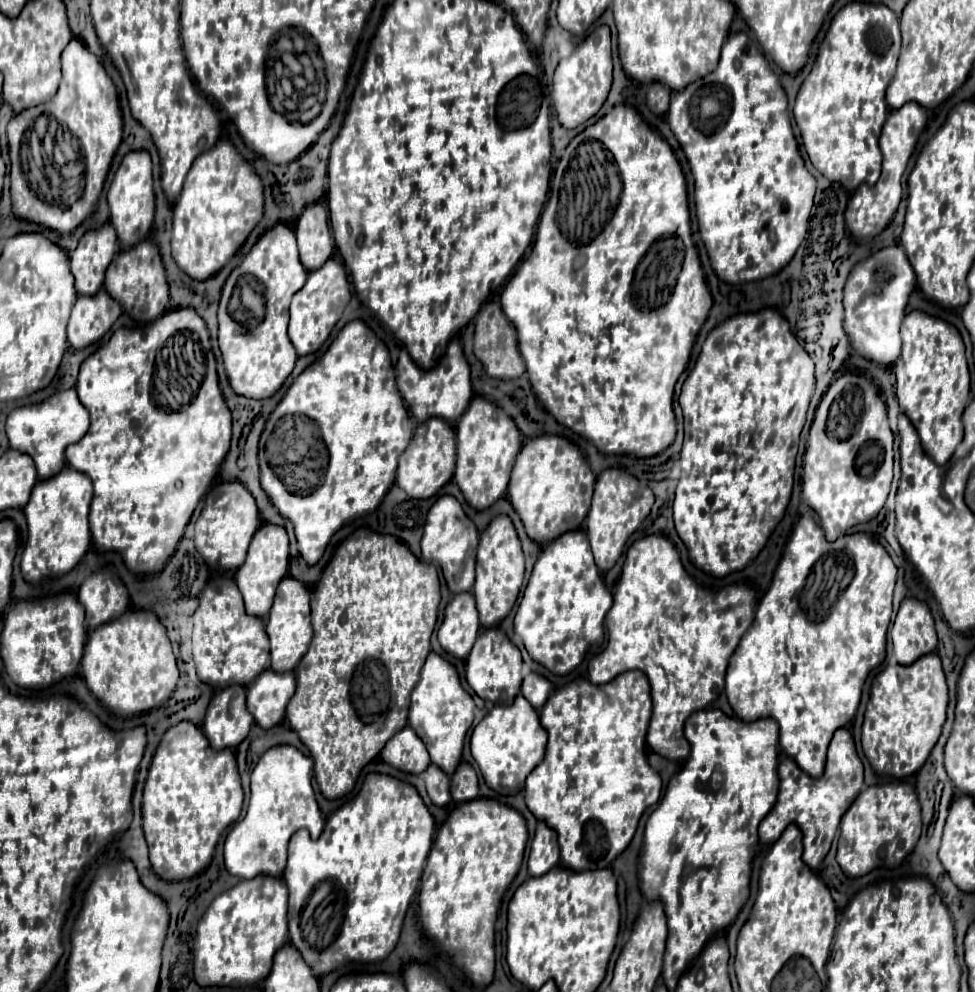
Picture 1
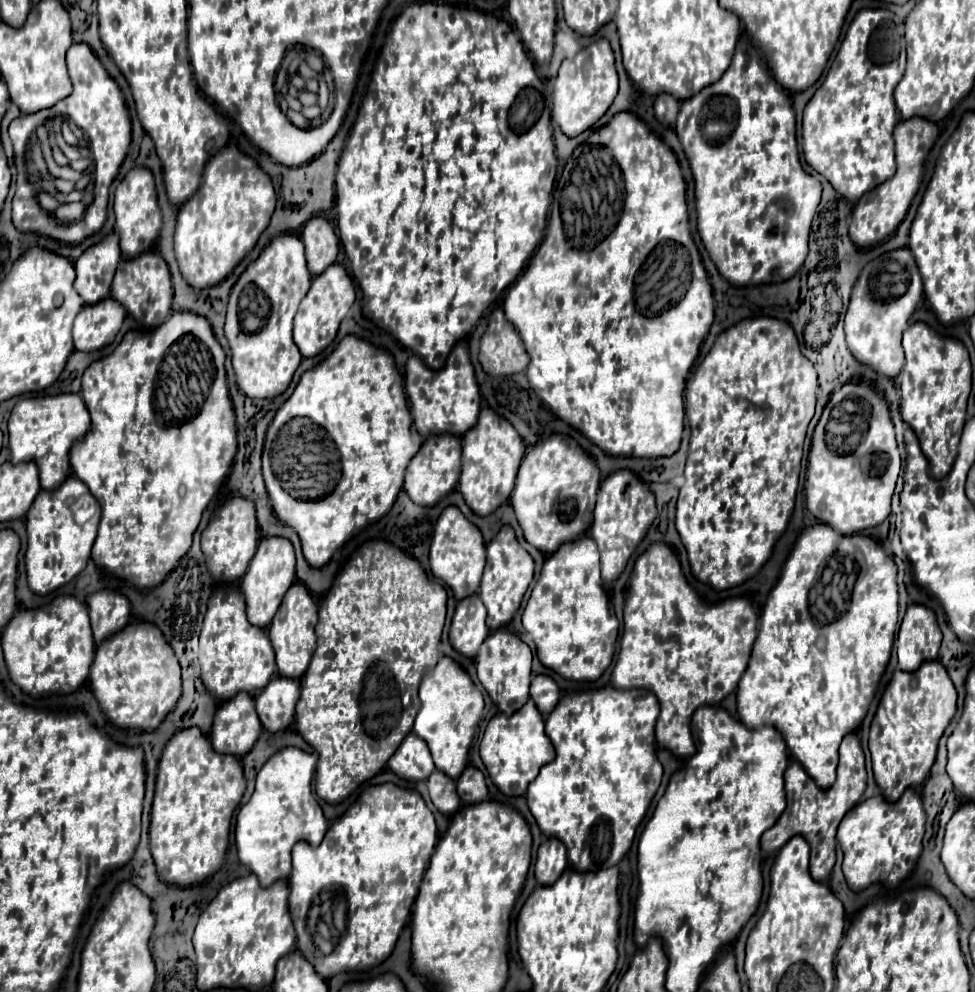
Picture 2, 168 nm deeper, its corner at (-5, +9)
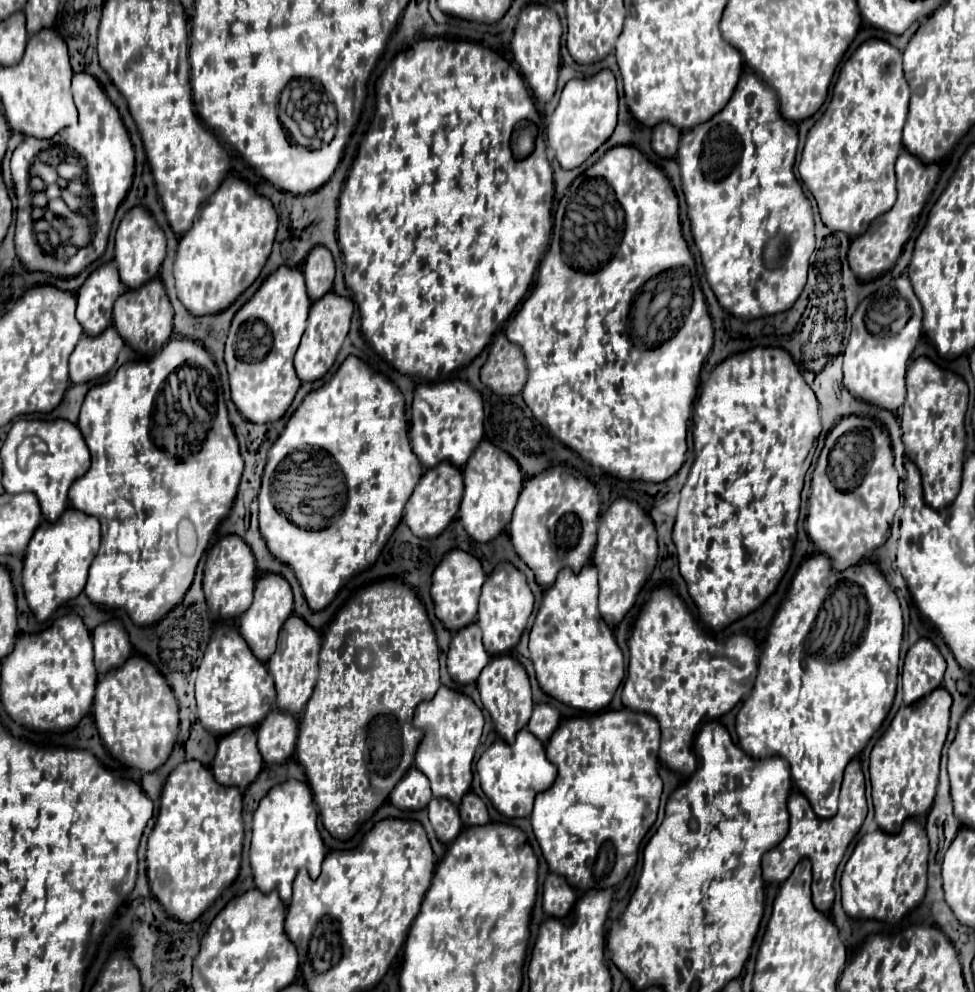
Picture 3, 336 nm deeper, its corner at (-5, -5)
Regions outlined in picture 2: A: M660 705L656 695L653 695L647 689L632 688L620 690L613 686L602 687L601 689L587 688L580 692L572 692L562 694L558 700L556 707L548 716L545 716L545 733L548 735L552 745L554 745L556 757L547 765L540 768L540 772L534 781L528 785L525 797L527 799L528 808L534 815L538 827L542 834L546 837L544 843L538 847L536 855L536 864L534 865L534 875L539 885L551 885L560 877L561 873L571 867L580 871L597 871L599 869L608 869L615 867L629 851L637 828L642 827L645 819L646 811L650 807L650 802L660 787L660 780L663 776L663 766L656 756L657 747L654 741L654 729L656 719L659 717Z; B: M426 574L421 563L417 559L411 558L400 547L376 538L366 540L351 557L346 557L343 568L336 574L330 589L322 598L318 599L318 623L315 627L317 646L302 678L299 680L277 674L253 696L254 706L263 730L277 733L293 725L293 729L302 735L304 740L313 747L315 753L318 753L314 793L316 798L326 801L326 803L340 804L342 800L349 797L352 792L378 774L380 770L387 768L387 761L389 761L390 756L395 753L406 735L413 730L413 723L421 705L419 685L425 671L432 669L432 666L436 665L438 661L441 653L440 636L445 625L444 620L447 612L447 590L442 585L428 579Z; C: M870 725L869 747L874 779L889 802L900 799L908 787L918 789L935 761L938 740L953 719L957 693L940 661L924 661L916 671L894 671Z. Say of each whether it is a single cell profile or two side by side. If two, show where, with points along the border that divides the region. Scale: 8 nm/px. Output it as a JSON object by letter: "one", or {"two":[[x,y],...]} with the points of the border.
{"A":{"two":[[546,838],[554,835],[559,839],[565,846],[570,866]]},"B":{"two":[[300,680],[300,693],[299,698],[295,702],[293,725]]},"C":"one"}

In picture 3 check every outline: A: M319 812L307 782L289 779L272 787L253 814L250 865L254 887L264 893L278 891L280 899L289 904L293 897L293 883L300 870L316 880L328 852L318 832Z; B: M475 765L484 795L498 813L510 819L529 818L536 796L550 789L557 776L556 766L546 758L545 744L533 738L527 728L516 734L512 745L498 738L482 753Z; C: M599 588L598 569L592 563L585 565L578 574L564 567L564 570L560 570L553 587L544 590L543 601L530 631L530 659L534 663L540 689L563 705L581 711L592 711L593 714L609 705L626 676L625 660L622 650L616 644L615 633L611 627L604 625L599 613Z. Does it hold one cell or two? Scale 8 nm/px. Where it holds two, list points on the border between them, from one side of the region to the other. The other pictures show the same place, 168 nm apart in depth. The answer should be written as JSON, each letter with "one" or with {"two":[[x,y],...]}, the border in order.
{"A":"one","B":"one","C":"one"}

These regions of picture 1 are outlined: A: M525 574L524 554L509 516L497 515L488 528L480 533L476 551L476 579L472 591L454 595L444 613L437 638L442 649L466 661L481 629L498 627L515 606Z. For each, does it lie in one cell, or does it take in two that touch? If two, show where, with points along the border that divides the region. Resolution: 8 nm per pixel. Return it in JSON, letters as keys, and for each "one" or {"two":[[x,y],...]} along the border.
{"A":{"two":[[472,591],[477,610],[481,628]]}}

